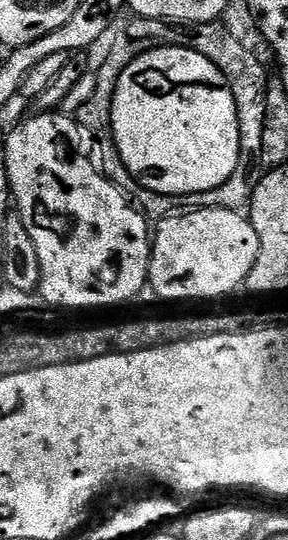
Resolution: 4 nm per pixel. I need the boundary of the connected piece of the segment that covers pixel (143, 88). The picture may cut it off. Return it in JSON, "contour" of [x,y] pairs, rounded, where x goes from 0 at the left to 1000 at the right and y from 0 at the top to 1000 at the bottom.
{"contour":[[[538,85],[497,104],[476,104],[469,111],[417,137],[410,157],[396,169],[389,189],[389,226],[382,241],[399,274],[406,274],[444,322],[479,341],[483,350],[514,356],[549,356],[559,363],[601,367],[611,363],[660,365],[667,359],[694,359],[722,352],[767,352],[778,337],[806,330],[806,322],[826,306],[826,294],[840,283],[840,256],[847,239],[833,220],[833,193],[816,185],[813,172],[785,154],[785,141],[771,135],[753,117],[740,119],[701,96],[684,96],[663,85]]]}

